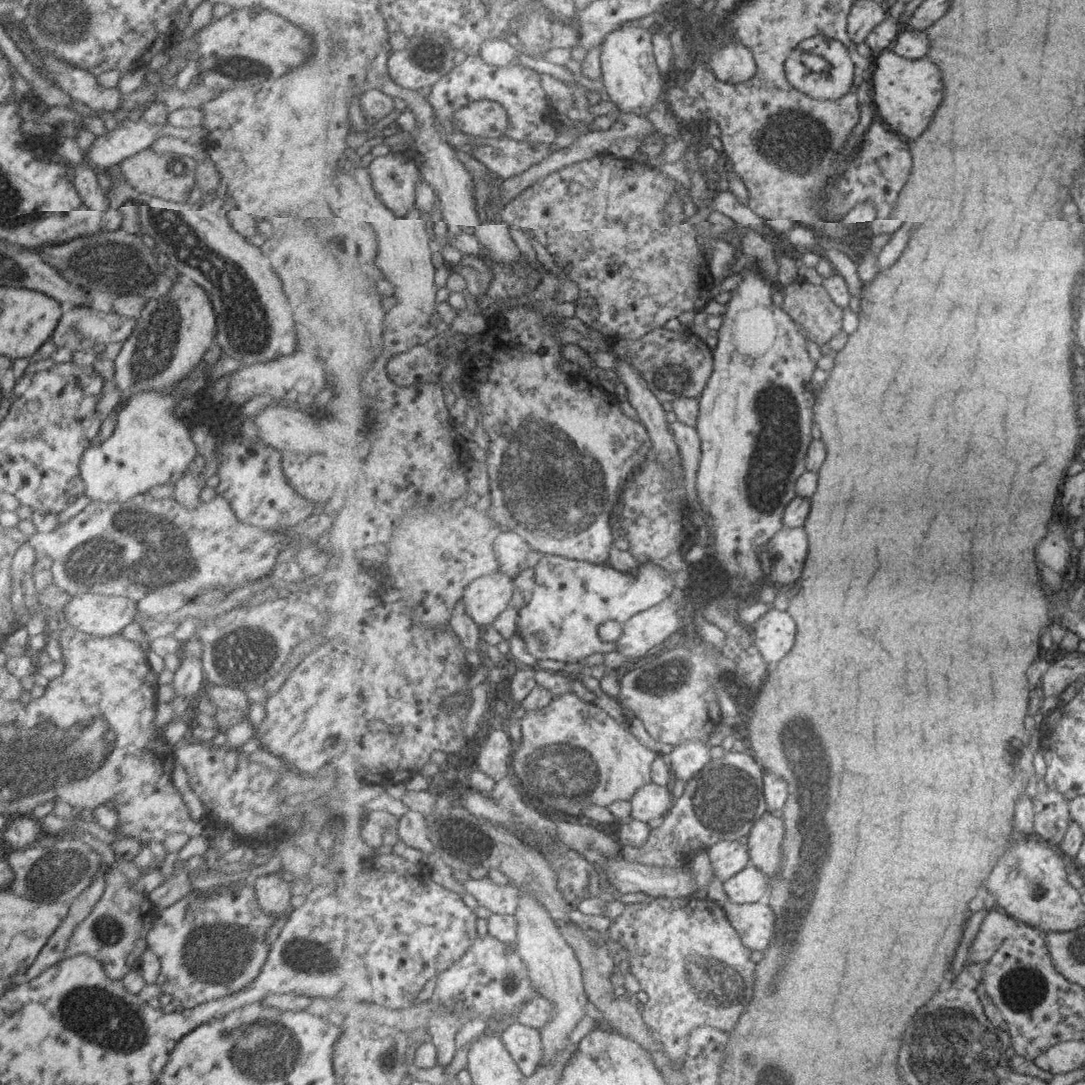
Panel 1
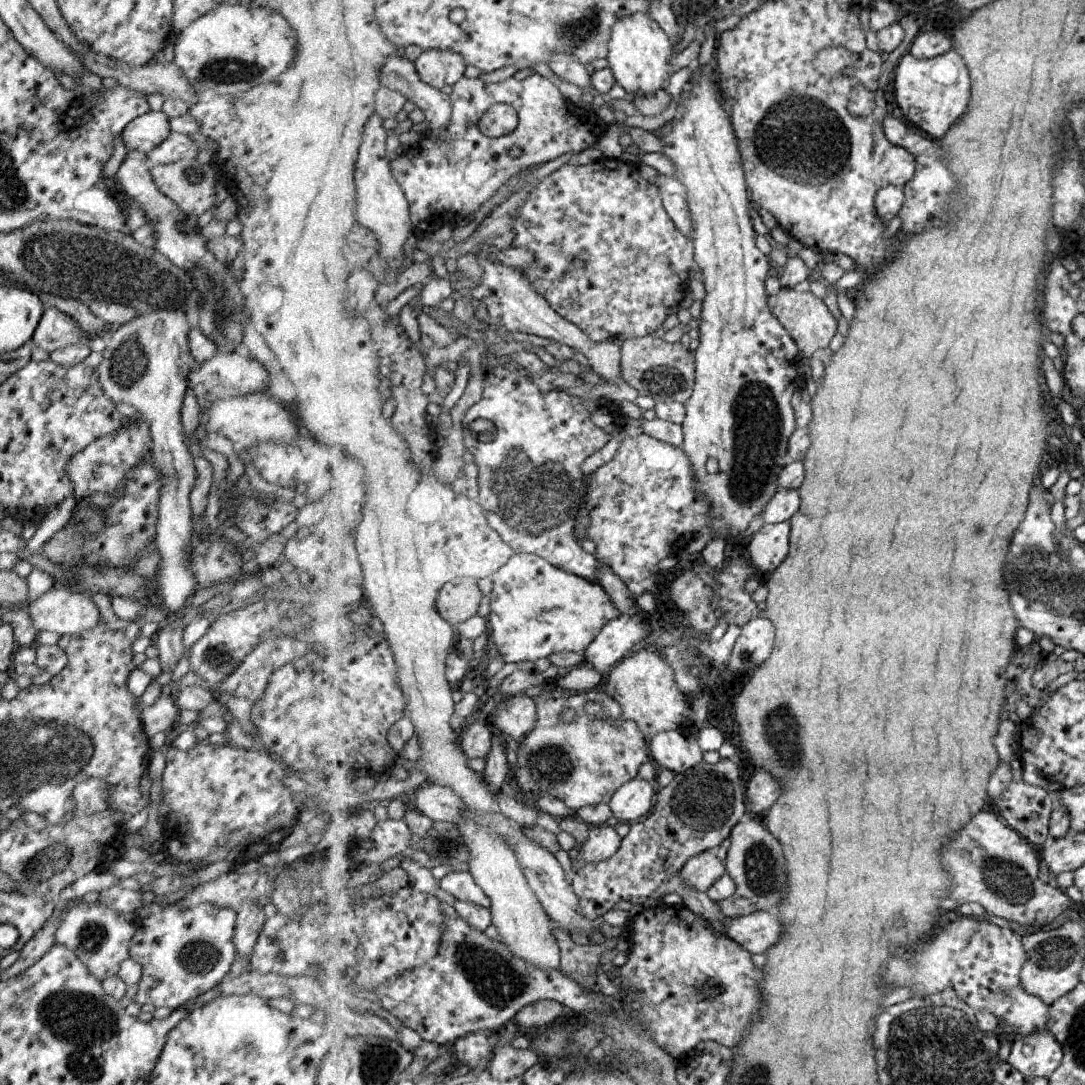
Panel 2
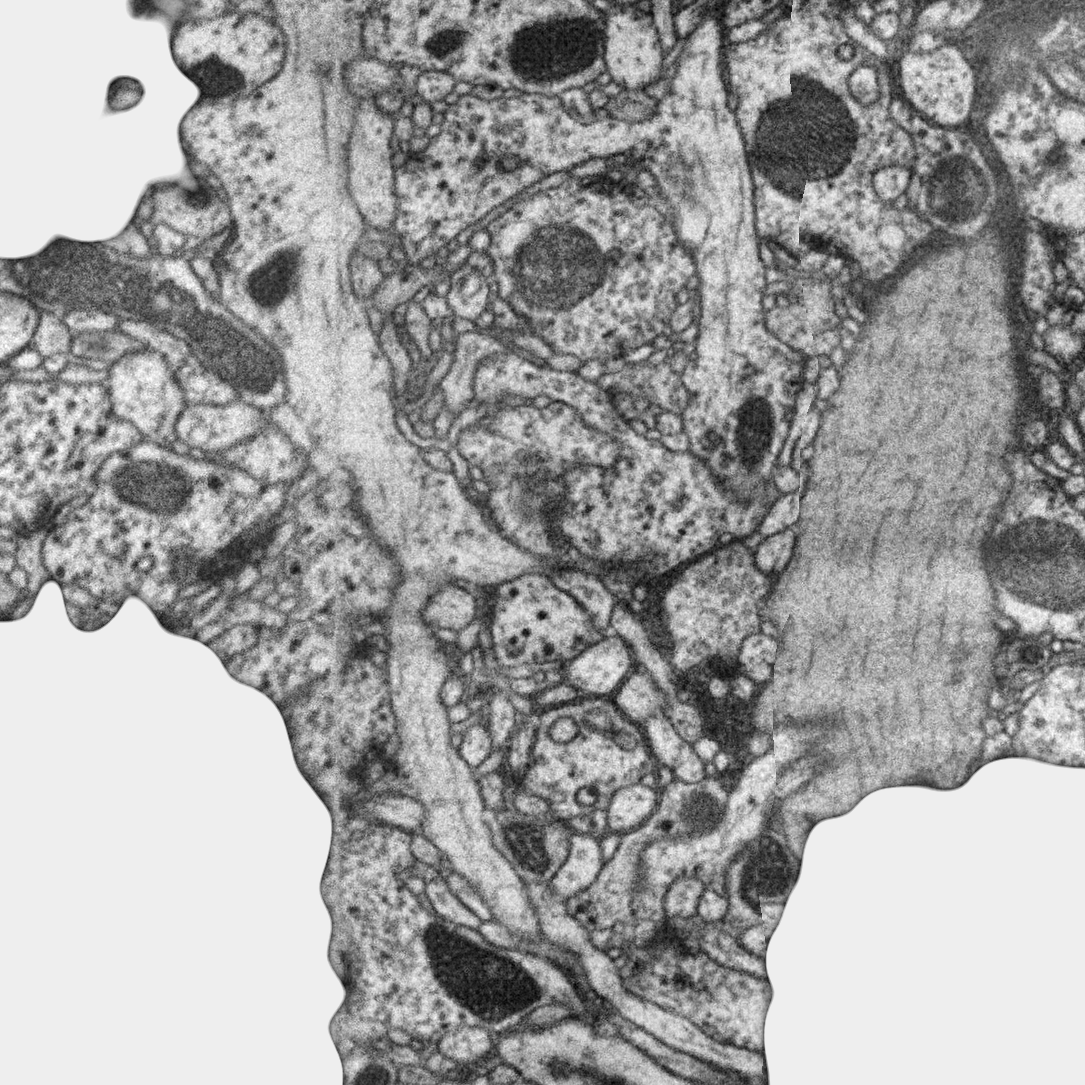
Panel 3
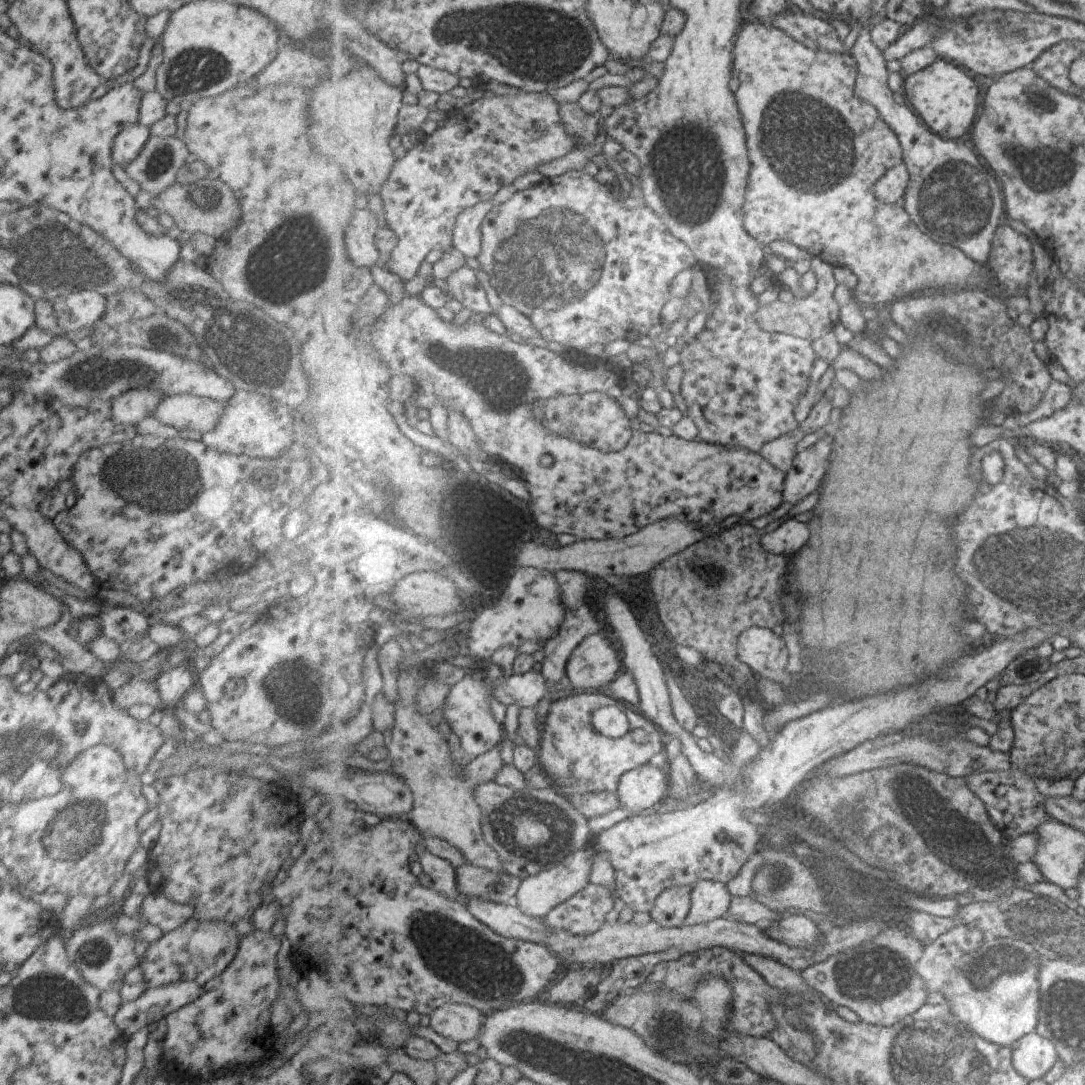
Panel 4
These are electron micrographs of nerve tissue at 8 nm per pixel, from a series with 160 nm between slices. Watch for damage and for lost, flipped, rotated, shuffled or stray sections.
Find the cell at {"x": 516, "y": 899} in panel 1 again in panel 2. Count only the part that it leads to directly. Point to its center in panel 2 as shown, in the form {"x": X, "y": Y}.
{"x": 462, "y": 886}

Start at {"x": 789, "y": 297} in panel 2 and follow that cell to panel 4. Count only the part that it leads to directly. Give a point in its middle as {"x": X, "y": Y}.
{"x": 812, "y": 319}

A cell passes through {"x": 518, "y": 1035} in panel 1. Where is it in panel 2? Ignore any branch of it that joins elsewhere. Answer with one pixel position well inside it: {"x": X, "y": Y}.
{"x": 509, "y": 1063}

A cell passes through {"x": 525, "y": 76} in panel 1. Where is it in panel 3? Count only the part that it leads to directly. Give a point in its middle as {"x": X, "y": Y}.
{"x": 744, "y": 387}

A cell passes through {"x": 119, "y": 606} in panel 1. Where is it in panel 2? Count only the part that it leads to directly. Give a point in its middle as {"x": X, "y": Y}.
{"x": 59, "y": 610}

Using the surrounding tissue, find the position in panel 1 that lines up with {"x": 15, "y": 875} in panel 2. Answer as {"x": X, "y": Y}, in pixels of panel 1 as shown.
{"x": 30, "y": 875}

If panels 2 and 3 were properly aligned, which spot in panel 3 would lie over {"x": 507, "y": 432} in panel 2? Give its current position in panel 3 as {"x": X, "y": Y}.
{"x": 507, "y": 442}

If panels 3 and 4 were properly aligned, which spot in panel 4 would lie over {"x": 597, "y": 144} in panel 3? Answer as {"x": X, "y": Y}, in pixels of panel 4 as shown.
{"x": 597, "y": 134}

